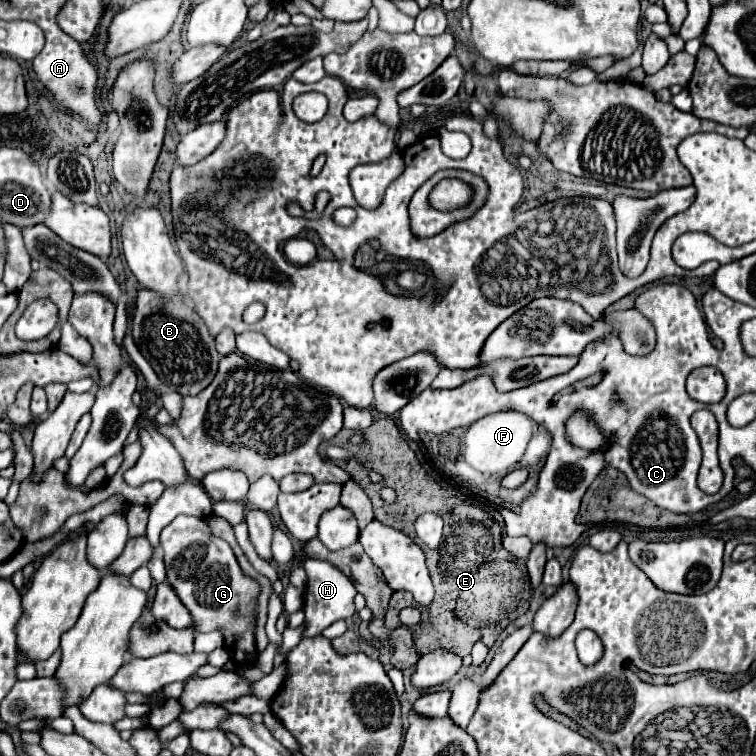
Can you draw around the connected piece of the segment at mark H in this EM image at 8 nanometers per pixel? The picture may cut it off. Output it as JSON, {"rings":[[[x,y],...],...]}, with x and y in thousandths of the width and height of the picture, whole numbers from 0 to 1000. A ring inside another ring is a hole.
{"rings":[[[407,738],[403,742],[403,755],[406,759],[406,776],[403,776],[403,800],[401,800],[401,811],[403,811],[401,845],[419,843],[438,824],[464,816],[470,811],[467,792],[472,787],[472,779],[467,774],[467,769],[433,742]]]}

